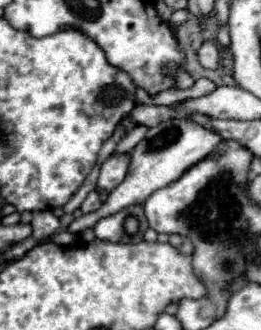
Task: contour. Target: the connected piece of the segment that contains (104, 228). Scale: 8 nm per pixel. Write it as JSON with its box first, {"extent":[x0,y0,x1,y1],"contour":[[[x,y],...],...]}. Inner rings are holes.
{"extent":[94,205,146,243],"contour":[[[140,205],[126,207],[126,209],[122,209],[120,213],[110,215],[110,217],[106,217],[106,219],[98,221],[96,227],[94,227],[96,237],[98,237],[100,241],[110,241],[110,243],[136,243],[136,241],[142,239],[144,231],[146,231],[146,217],[144,217],[144,211],[142,211]],[[128,217],[136,217],[138,223],[140,223],[138,233],[132,235],[132,237],[124,233],[124,221],[126,221]]]}

